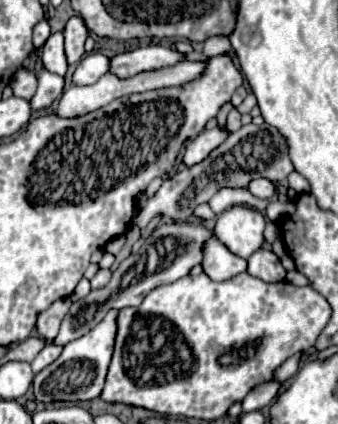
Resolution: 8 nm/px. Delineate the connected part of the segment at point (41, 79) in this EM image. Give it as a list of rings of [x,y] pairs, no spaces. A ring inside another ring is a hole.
[[[42,68],[42,70],[36,70],[36,80],[38,80],[38,90],[30,100],[30,106],[32,110],[42,110],[42,108],[48,108],[56,98],[60,98],[64,90],[64,78]]]

